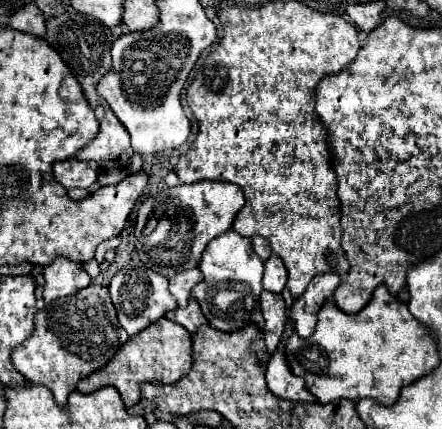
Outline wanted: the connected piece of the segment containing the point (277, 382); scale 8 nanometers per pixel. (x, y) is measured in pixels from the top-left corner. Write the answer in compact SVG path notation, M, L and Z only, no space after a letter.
M293 322L287 324L283 344L279 346L279 350L269 360L267 386L277 398L283 398L283 400L289 400L289 402L317 402L317 398L313 398L313 394L309 394L309 390L305 390L303 378L293 376L287 362L285 362L283 346L285 346L285 342L291 334L293 334Z

